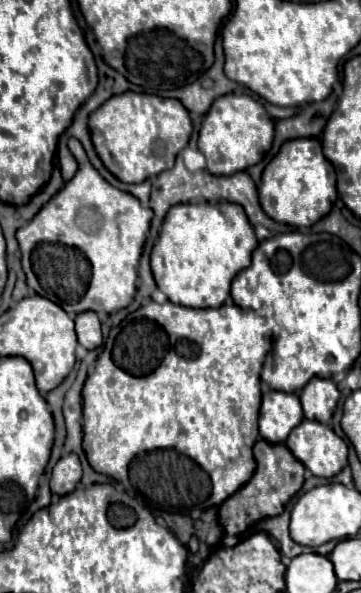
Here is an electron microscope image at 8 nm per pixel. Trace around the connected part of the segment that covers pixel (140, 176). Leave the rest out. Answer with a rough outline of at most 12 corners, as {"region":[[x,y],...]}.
{"region":[[124,92],[90,114],[122,182],[174,166],[192,122],[180,100]]}

